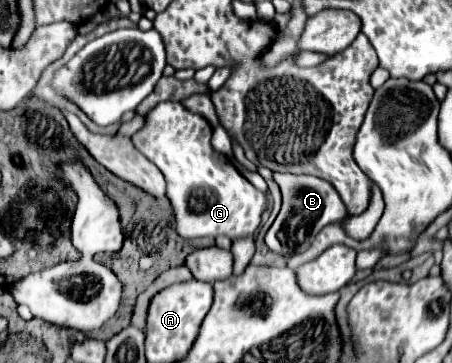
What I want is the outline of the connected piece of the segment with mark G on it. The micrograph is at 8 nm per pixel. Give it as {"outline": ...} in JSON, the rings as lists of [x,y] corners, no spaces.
{"outline":[[[161,102],[145,116],[145,126],[133,136],[133,144],[163,172],[167,180],[167,198],[171,200],[177,234],[181,238],[229,236],[231,240],[235,240],[253,236],[257,232],[261,224],[261,214],[267,206],[267,196],[251,182],[247,182],[227,156],[213,150],[211,126],[203,116],[187,110],[181,102]]]}

